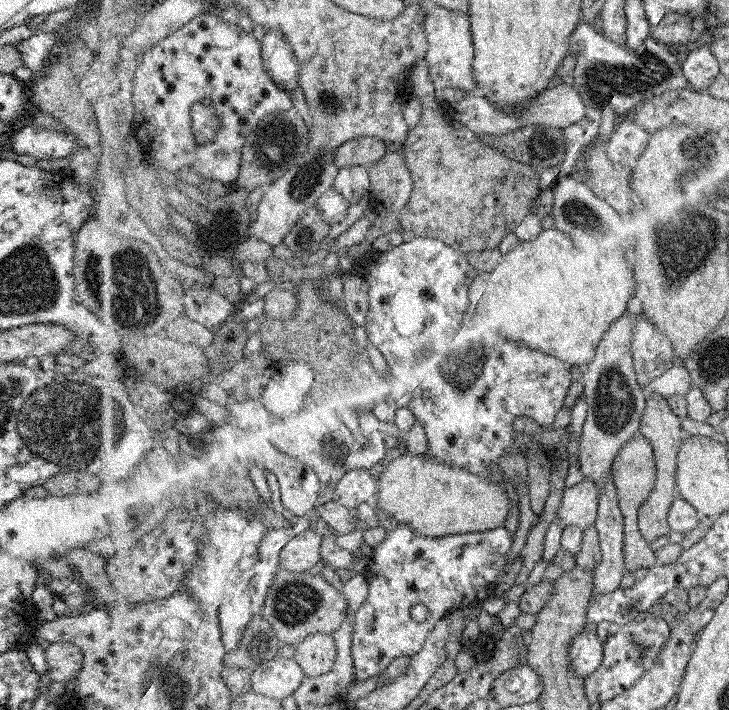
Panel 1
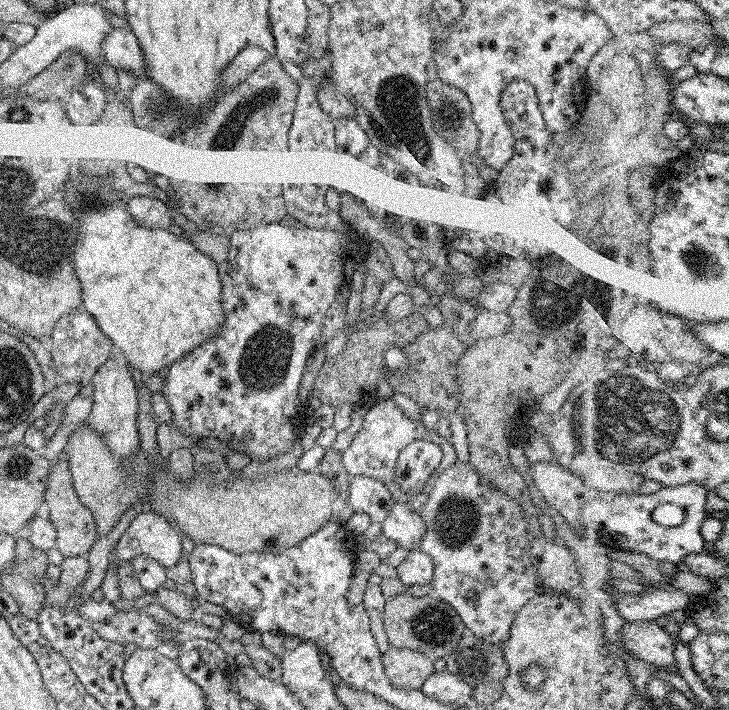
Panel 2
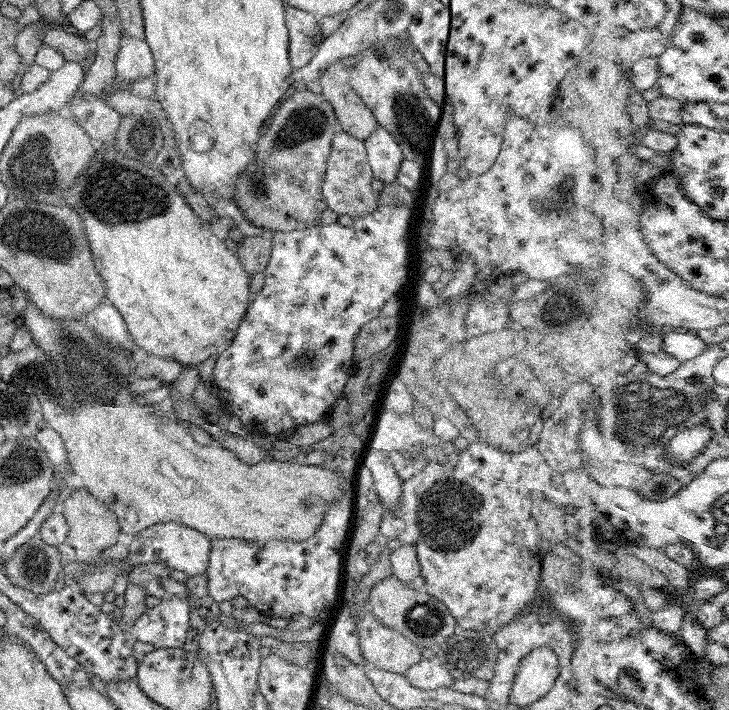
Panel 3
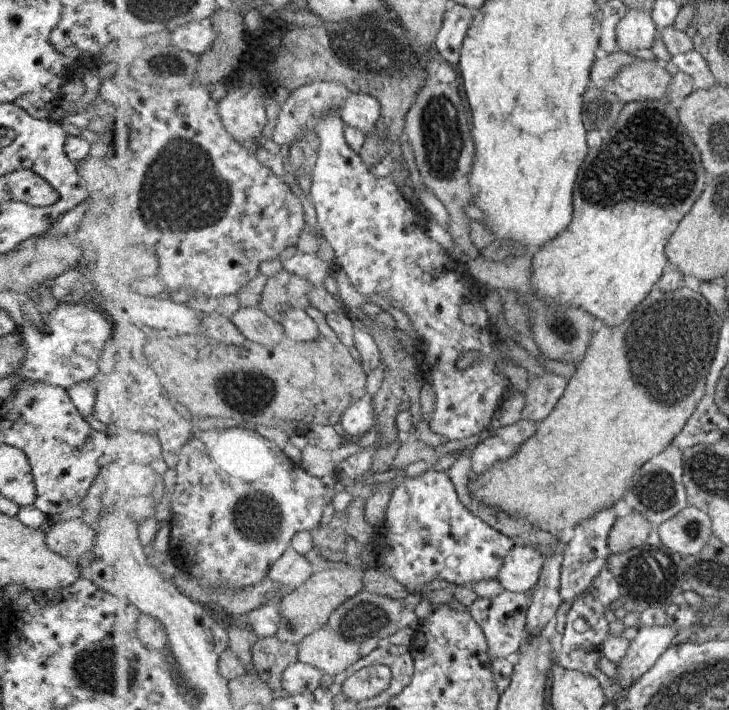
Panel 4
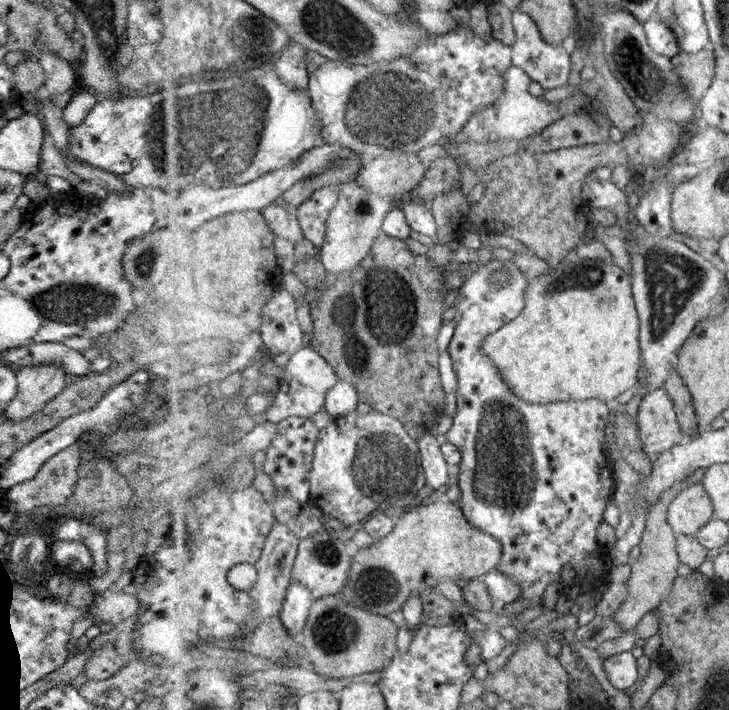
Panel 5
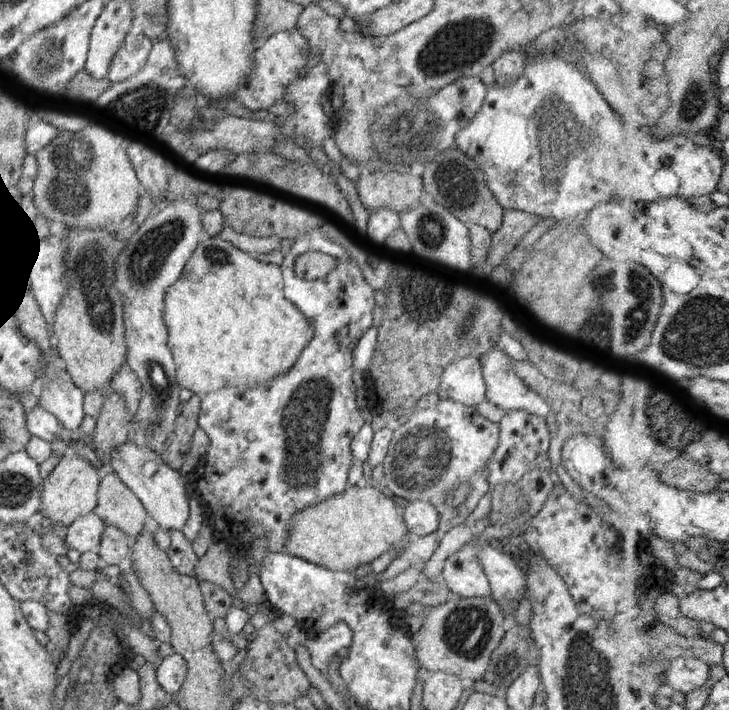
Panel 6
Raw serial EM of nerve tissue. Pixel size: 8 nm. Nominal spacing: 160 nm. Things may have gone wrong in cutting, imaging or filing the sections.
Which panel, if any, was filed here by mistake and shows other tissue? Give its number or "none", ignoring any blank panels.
none

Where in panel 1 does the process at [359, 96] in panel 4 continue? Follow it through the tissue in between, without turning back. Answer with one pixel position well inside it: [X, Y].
[354, 183]

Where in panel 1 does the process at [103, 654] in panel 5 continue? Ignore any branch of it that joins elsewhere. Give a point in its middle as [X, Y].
[63, 658]

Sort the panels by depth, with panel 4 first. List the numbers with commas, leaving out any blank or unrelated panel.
4, 3, 2, 1, 6, 5

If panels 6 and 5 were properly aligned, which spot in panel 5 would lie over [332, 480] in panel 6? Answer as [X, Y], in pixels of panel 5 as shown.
[476, 483]

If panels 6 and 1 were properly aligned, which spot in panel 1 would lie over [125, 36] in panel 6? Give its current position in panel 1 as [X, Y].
[609, 12]

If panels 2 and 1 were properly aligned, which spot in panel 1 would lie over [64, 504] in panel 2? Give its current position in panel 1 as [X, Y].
[663, 488]

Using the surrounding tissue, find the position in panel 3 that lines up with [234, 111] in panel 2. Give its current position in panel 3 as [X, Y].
[268, 142]

